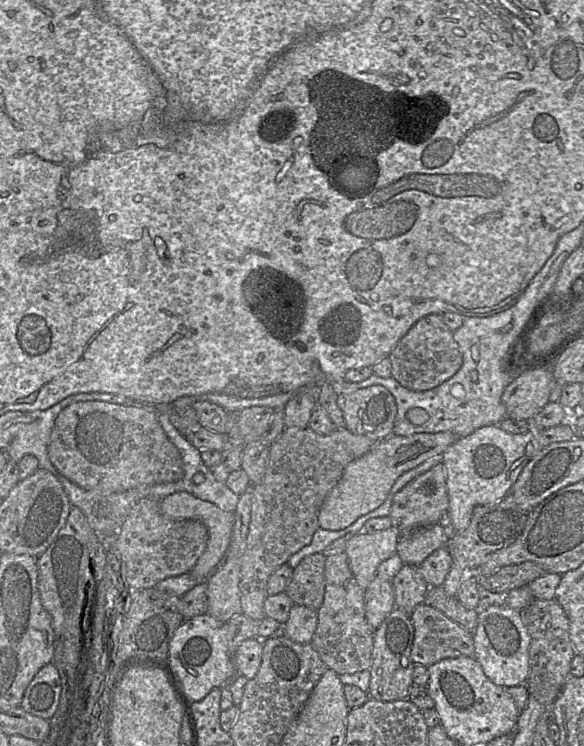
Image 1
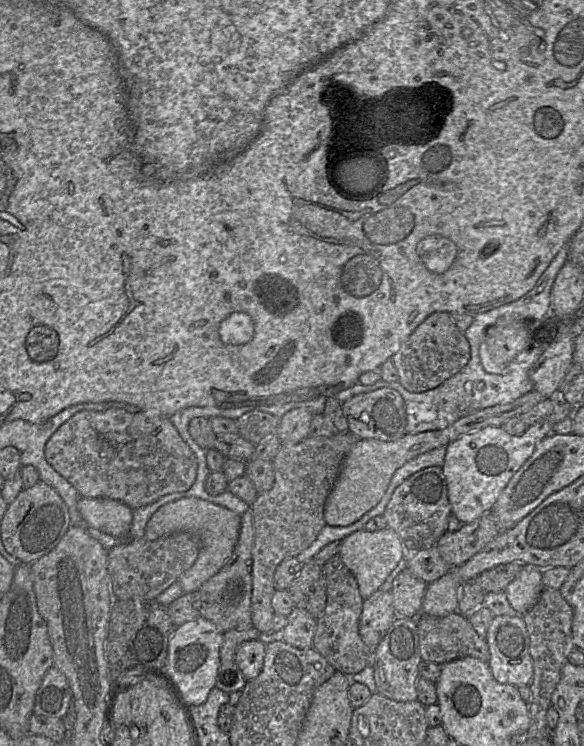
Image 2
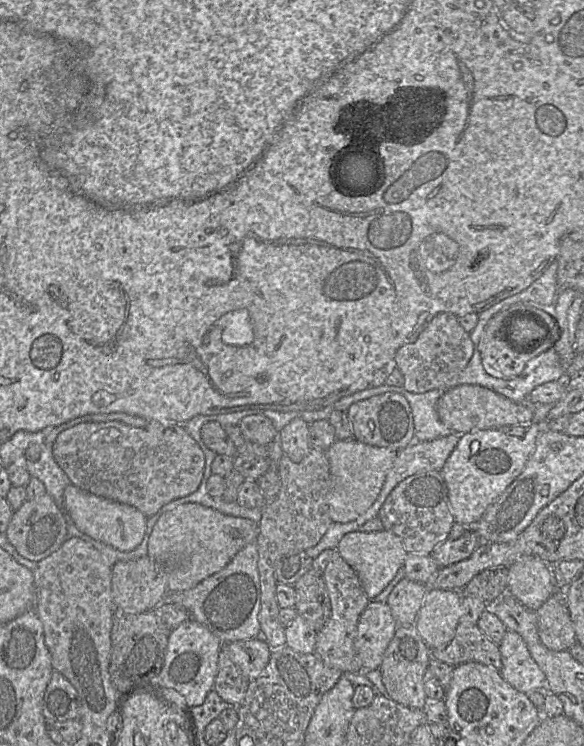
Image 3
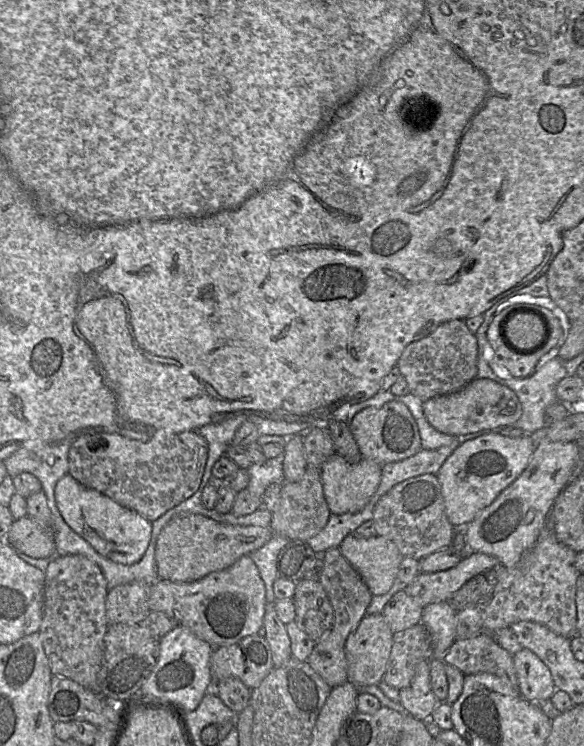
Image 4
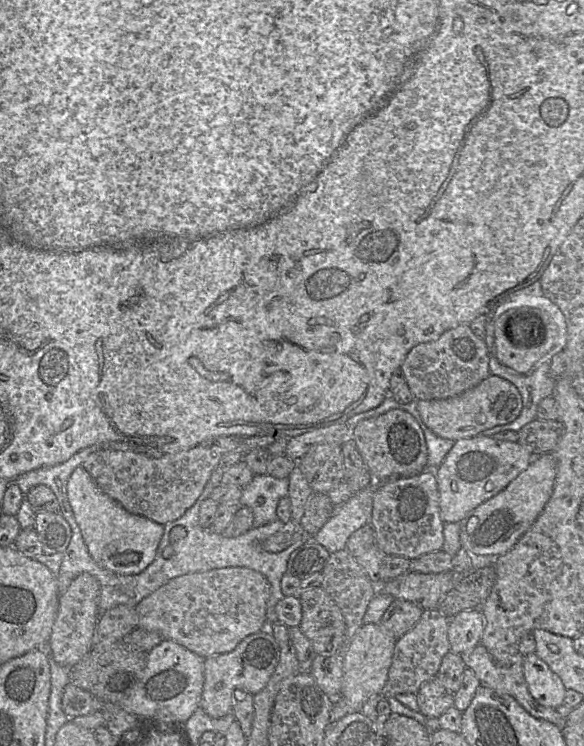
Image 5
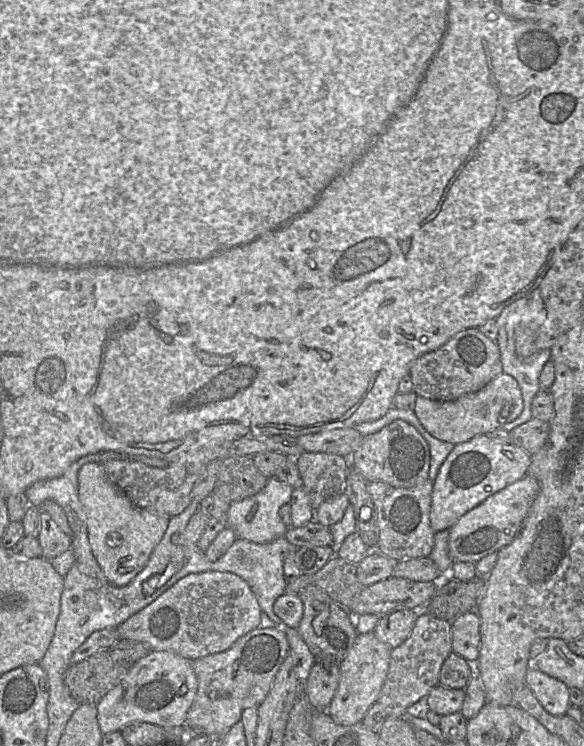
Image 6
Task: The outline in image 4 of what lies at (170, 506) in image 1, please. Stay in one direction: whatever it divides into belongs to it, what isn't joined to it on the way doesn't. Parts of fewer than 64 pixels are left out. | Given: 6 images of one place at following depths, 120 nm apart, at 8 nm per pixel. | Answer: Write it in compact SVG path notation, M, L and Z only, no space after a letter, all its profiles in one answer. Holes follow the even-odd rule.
M181 514L172 518L157 538L155 561L158 578L172 582L198 580L261 548L272 536L270 527L232 525L199 514Z

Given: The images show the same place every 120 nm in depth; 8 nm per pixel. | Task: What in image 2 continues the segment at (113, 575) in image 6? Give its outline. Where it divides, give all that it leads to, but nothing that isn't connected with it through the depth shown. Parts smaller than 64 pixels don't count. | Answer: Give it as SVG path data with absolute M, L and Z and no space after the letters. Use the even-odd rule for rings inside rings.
M80 497L77 509L89 526L119 538L128 534L133 520L133 509L109 498Z

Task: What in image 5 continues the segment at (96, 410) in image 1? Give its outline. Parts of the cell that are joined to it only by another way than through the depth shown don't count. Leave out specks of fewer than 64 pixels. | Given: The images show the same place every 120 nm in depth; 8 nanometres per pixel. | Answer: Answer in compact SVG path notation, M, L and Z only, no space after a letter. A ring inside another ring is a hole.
M268 434L219 436L160 458L135 451L100 450L91 453L81 465L96 485L126 510L164 525L182 516L194 504L224 454L234 450L266 449L276 439L276 435Z

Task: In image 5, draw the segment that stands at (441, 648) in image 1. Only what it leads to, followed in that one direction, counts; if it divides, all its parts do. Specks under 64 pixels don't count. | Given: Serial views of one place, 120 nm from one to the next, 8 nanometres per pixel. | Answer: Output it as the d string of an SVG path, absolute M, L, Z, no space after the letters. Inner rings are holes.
M479 643L471 651L463 653L461 655L467 668L471 669L481 685L500 691L502 693L512 696L529 714L532 716L549 721L561 730L565 725L565 719L560 715L556 709L542 706L539 704L530 694L526 680L523 675L523 656L521 653L517 653L513 662L510 665L500 665L494 661L485 646Z

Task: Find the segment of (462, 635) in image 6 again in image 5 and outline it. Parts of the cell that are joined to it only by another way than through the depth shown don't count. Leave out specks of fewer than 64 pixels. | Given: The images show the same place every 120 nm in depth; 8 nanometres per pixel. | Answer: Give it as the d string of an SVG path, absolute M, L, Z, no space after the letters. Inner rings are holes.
M480 609L464 610L449 619L450 651L459 655L471 651L481 643L484 616Z

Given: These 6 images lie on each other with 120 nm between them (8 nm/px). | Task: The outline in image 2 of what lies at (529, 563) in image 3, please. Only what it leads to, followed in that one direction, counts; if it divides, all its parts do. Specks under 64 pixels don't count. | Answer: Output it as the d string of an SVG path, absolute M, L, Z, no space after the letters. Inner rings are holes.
M523 566L516 578L506 587L506 597L519 616L523 617L531 609L545 589L542 576L543 570Z

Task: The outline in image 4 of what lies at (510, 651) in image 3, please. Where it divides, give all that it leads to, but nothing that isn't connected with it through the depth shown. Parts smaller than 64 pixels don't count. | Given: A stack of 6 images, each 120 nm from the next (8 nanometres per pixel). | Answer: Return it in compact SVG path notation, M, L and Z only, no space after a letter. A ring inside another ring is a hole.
M522 647L513 655L519 692L530 702L550 699L556 691L551 672L530 649Z

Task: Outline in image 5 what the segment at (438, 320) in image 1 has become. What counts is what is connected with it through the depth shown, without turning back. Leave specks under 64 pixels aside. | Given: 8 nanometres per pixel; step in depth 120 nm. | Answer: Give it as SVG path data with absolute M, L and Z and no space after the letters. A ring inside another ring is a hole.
M463 324L447 330L435 341L414 346L400 369L416 400L447 399L462 394L486 379L491 374L489 362L490 354L485 341L476 336L467 324Z

